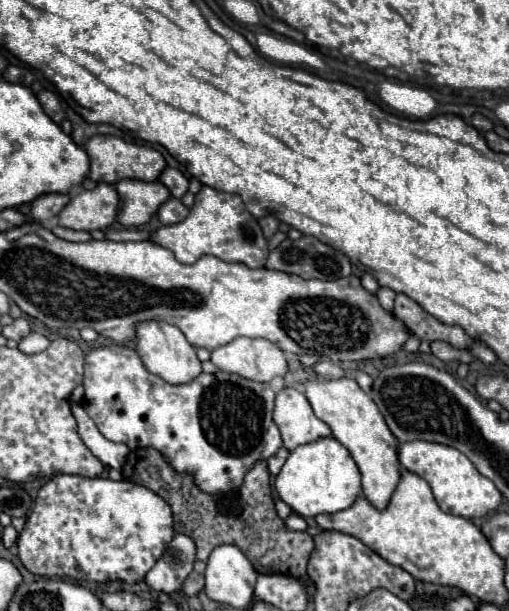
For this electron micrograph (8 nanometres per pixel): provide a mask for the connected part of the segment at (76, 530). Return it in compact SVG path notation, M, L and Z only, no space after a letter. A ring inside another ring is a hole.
M57 475L53 477L47 485L43 485L39 489L39 495L35 499L35 505L27 517L25 529L19 535L17 547L19 547L19 559L21 563L35 575L47 575L47 577L71 577L77 581L97 581L97 583L105 583L105 581L127 581L127 583L135 583L135 581L143 581L143 575L155 565L155 561L163 555L163 549L167 547L167 543L173 539L175 531L173 531L173 515L171 515L171 507L167 505L167 501L163 501L157 493L151 493L151 489L143 489L143 485L135 485L131 481L111 481L107 477L79 477L79 475Z

